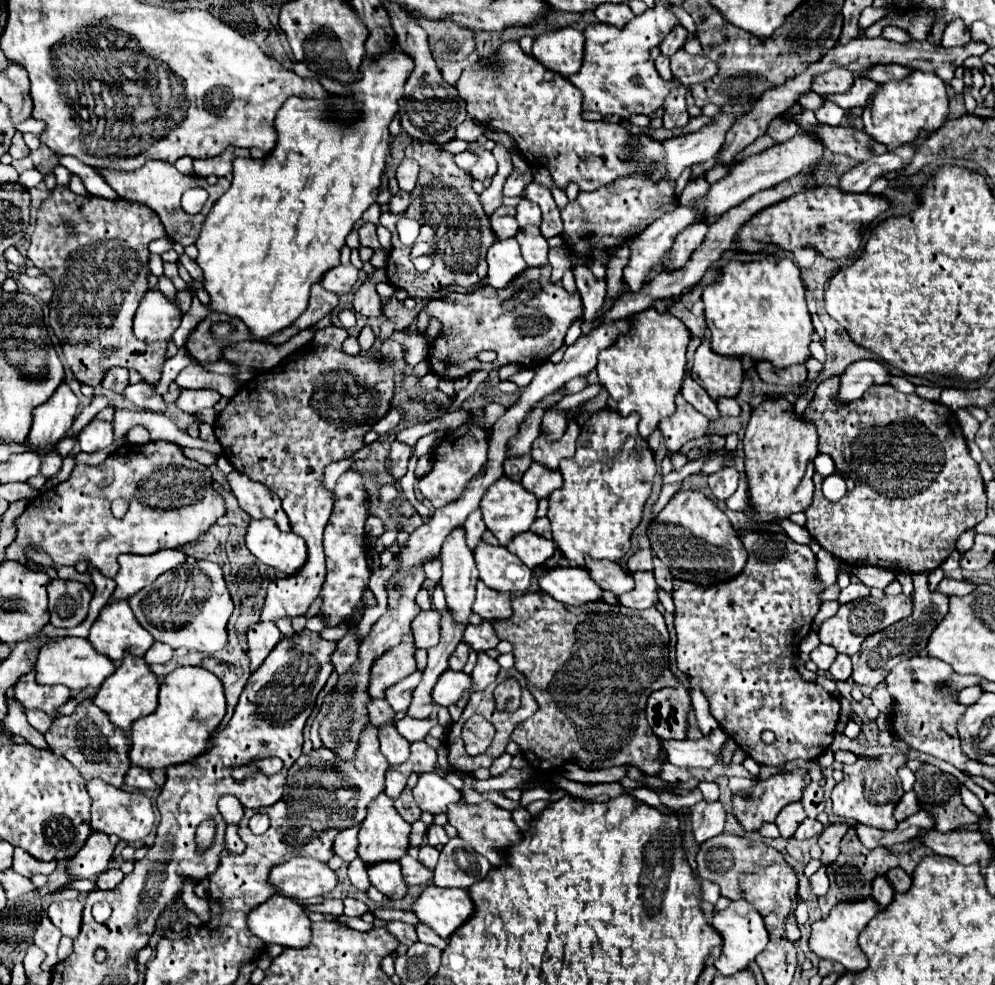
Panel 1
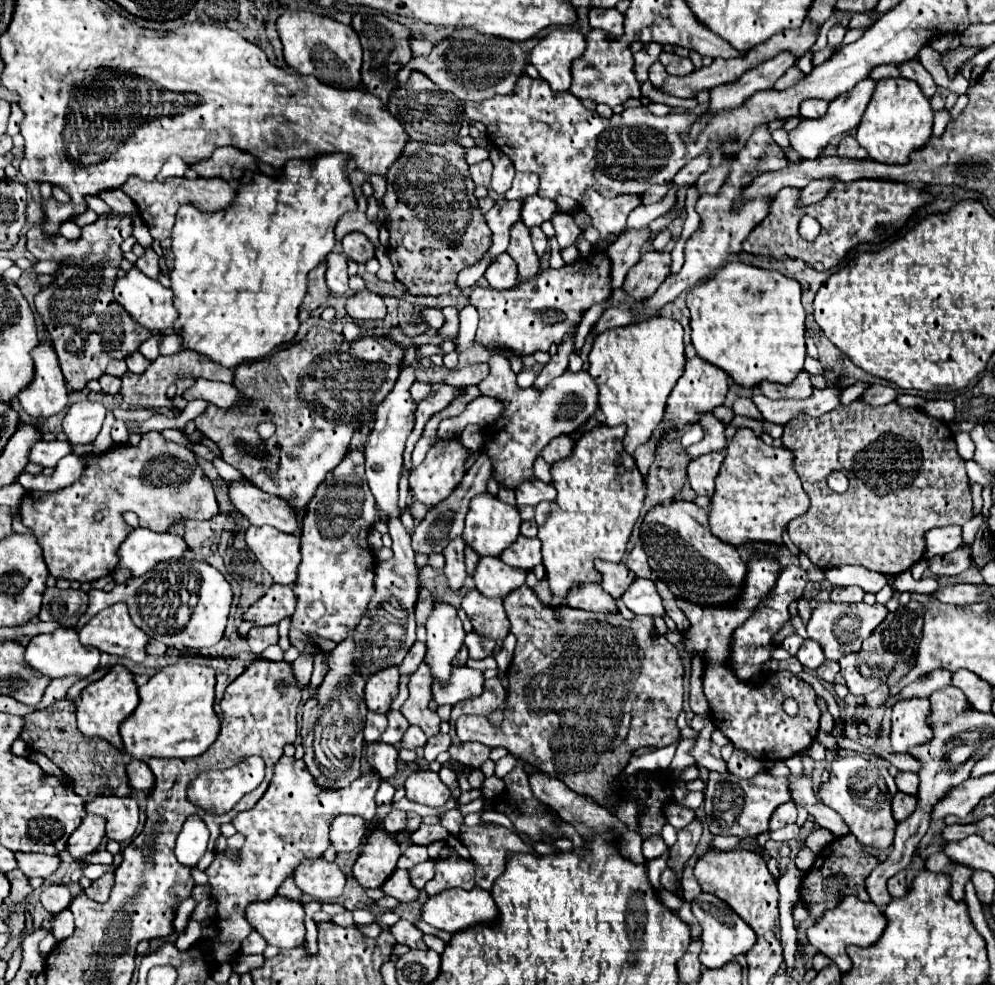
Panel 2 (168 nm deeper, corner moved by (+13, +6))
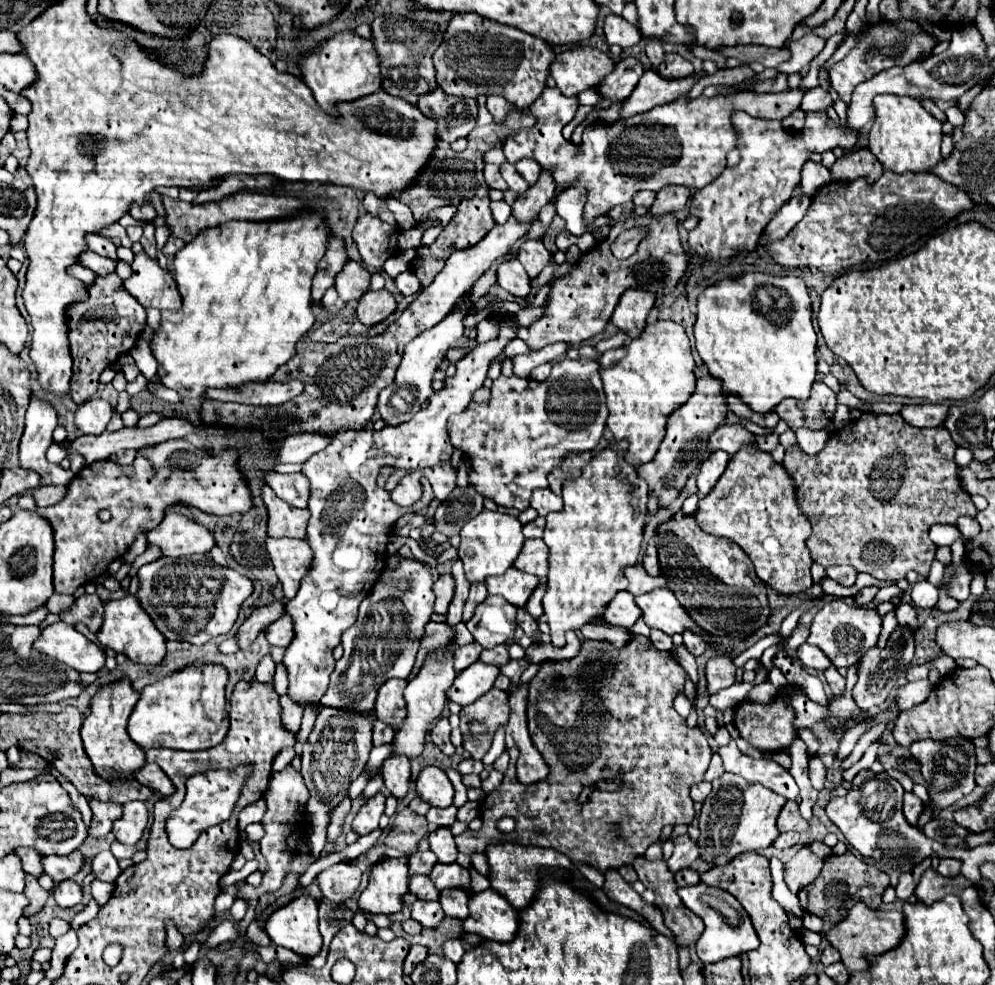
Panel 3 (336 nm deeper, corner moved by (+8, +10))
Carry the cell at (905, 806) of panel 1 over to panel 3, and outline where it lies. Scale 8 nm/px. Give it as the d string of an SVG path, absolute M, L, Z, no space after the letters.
M906 793L904 795L904 815L908 819L910 825L918 827L918 821L920 821L920 815L924 811L924 803L920 797L916 797L914 793Z

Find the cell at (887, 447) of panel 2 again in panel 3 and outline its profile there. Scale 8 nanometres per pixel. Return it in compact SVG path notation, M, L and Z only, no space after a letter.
M864 413L858 421L848 423L848 427L836 431L834 435L830 435L826 447L818 453L818 455L806 455L802 449L786 449L786 459L784 459L784 469L786 473L794 479L796 485L796 501L798 507L802 511L802 515L810 521L812 525L812 535L808 537L808 549L812 553L812 559L824 567L832 567L832 565L850 565L854 567L858 573L868 573L874 579L880 581L898 581L898 579L906 579L908 571L916 571L920 577L928 577L930 573L930 563L936 555L936 545L928 539L928 527L936 525L936 523L956 523L958 517L968 515L968 517L976 517L978 509L974 507L972 499L968 493L964 493L960 479L958 479L958 465L954 463L954 451L956 451L956 443L952 443L952 437L948 435L946 427L934 427L934 429L918 429L912 427L908 423L904 423L904 419L896 413L896 415L868 415Z

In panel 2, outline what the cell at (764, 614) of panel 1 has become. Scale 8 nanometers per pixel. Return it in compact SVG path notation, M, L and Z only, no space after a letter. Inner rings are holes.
M753 553L747 559L747 575L741 593L733 601L723 605L699 605L677 597L677 605L689 621L689 627L681 631L683 645L687 653L703 655L703 693L707 697L715 729L719 729L735 745L735 749L747 751L759 761L785 761L807 749L819 733L821 717L817 693L809 683L797 679L791 671L763 671L759 681L743 681L735 675L735 669L729 663L735 629L755 613L765 597L771 595L779 573L781 565L777 557ZM787 697L793 697L799 703L797 715L787 715L783 711L783 701Z

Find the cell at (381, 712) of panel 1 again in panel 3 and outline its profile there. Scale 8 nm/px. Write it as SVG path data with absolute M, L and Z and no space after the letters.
M376 721L374 723L374 729L372 729L372 741L374 745L384 745L384 743L390 743L392 741L392 735L394 735L394 729L382 721Z

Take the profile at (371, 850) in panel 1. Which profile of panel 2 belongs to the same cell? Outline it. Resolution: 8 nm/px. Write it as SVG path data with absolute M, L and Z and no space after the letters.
M369 825L365 843L353 865L353 875L363 887L379 887L379 883L397 867L399 855L401 849L395 835L383 825Z

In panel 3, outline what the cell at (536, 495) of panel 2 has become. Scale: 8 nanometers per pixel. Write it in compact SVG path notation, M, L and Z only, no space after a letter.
M540 489L532 493L532 507L538 511L540 517L546 517L548 513L562 509L562 497L554 495L550 489Z

